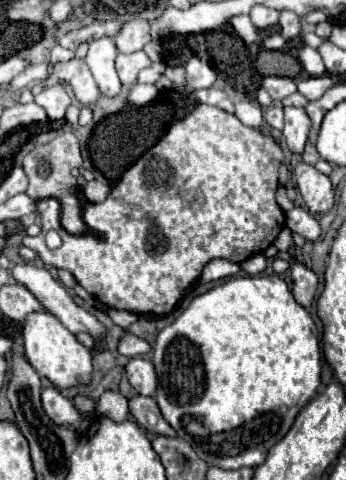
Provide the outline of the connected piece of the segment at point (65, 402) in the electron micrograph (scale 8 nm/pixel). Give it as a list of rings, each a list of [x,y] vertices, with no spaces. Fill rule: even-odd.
[[[47,386],[41,390],[41,400],[43,400],[43,408],[47,412],[47,416],[61,426],[69,426],[81,420],[79,410],[75,410],[73,402],[69,398],[65,398],[55,386]]]

